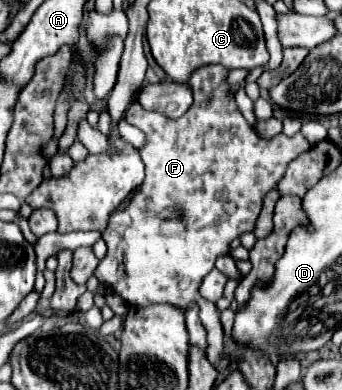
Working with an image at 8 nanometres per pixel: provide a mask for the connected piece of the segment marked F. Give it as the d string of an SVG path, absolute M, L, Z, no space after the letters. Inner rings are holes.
M205 65L203 69L197 69L191 75L191 81L187 81L191 85L195 101L191 109L187 109L187 113L183 113L183 117L179 119L145 111L137 103L129 107L125 121L145 133L145 143L139 147L139 155L145 165L145 179L139 191L131 195L129 205L109 217L109 227L103 231L107 255L95 269L95 277L99 279L99 283L109 287L133 307L167 303L185 311L191 303L197 303L199 319L207 331L207 359L217 371L229 365L229 357L223 353L221 347L223 333L217 307L209 301L203 301L203 297L199 295L201 281L205 273L215 267L217 257L229 255L233 239L241 237L243 233L255 231L255 221L261 213L263 197L283 177L287 163L311 147L303 133L297 133L293 137L287 137L283 133L271 139L259 137L239 113L231 87L227 83L227 75L227 69L223 69L221 65ZM167 219L183 221L185 231L179 235L163 235L159 227Z

